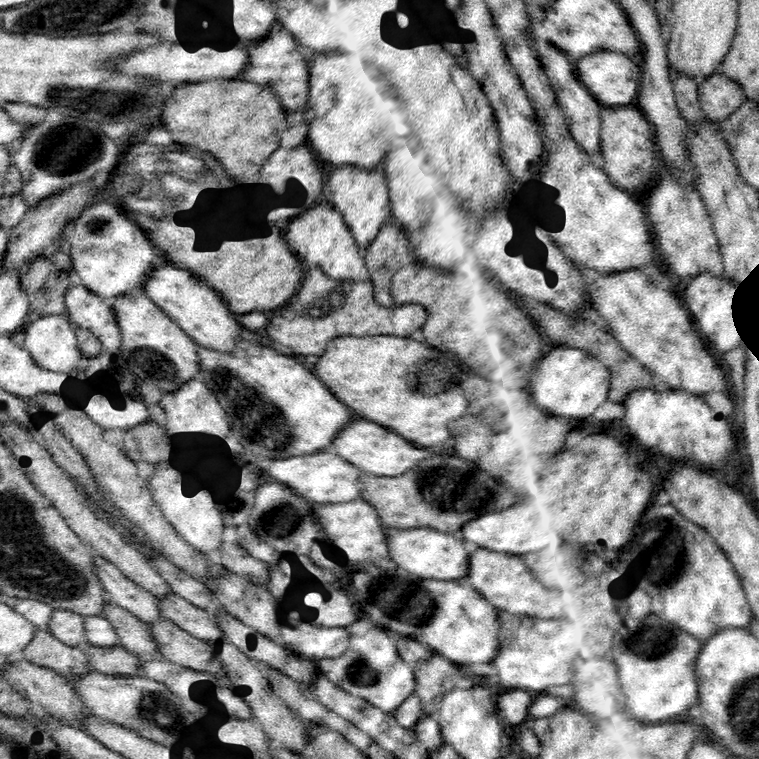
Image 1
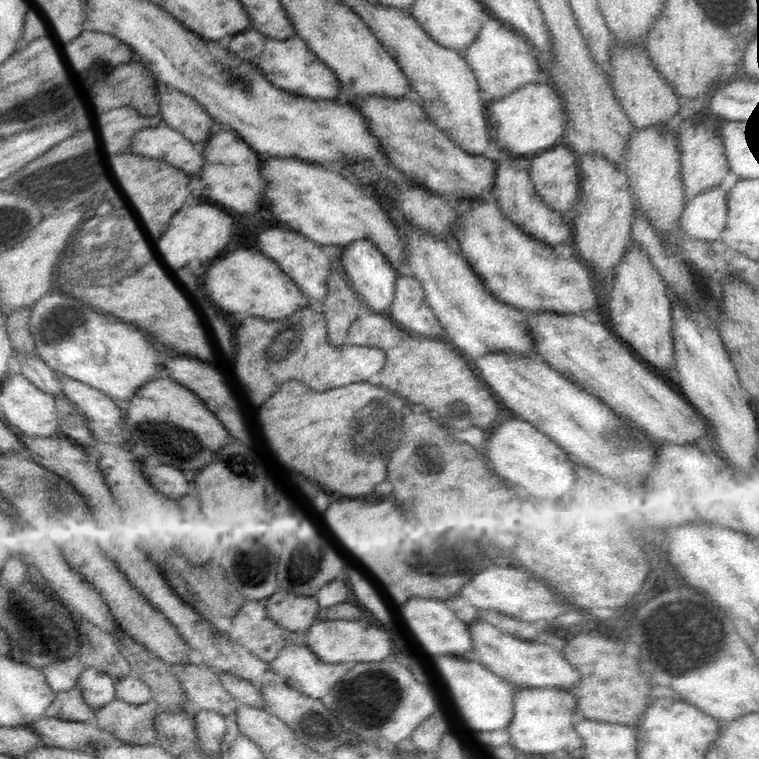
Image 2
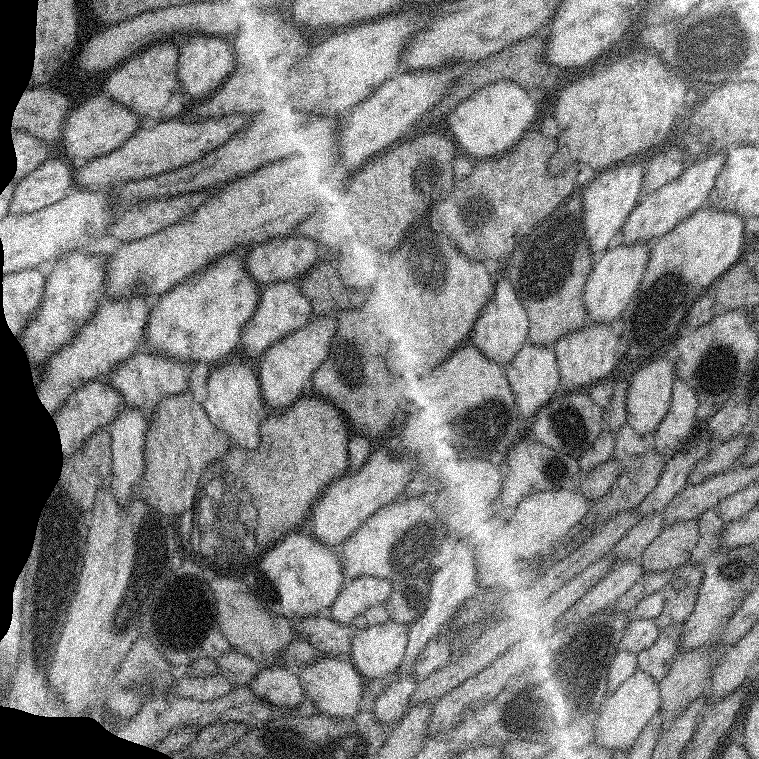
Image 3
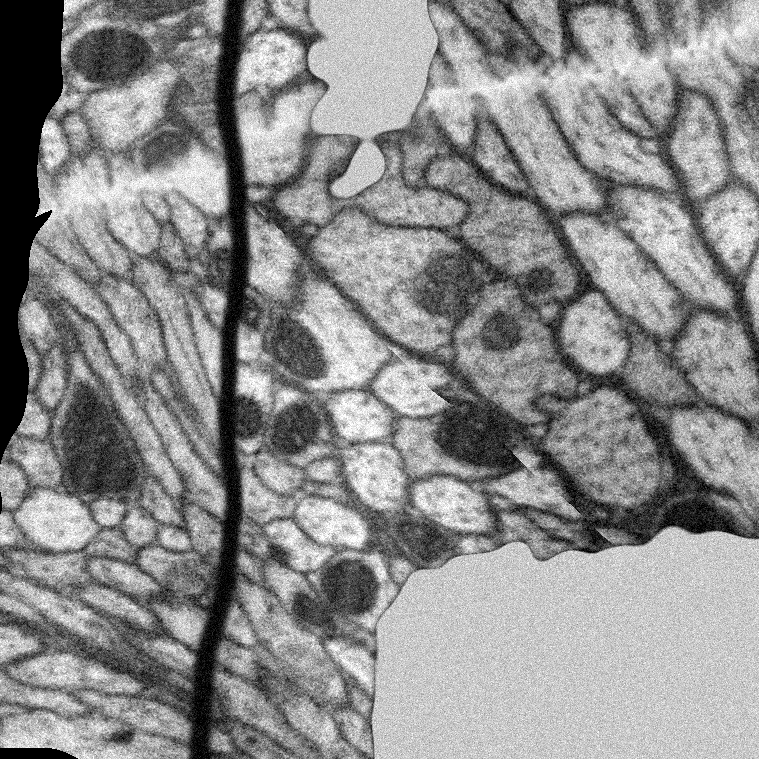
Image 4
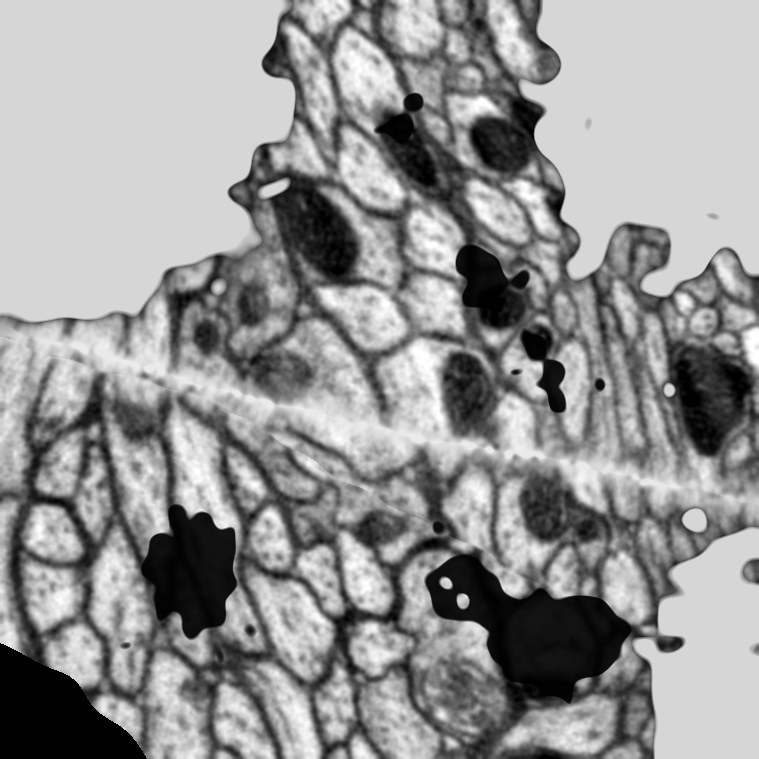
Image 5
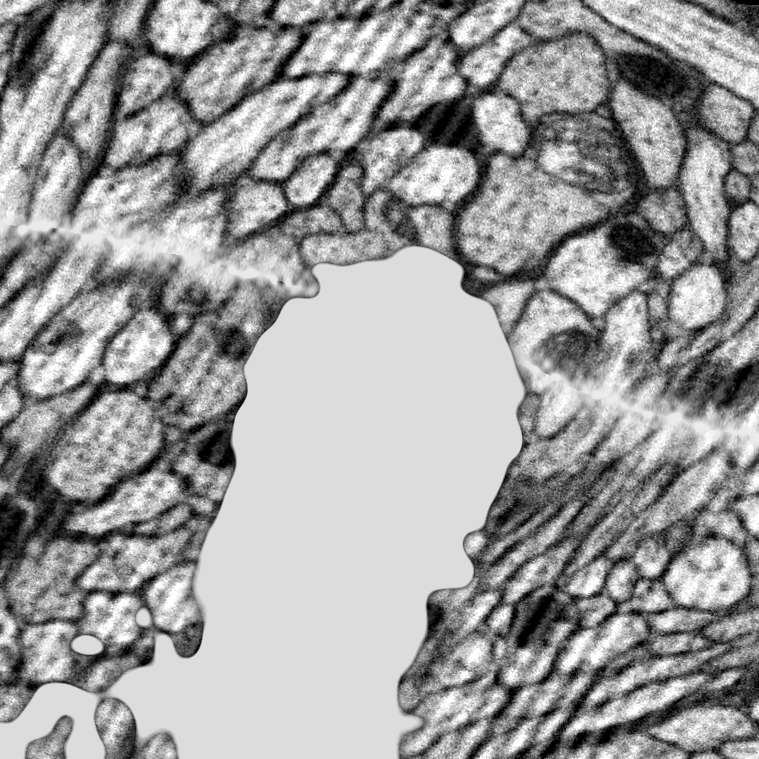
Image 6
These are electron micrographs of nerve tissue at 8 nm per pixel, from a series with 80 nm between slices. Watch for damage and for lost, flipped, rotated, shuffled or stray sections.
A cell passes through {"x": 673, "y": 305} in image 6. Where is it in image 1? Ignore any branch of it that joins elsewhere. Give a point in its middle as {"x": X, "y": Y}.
{"x": 52, "y": 341}

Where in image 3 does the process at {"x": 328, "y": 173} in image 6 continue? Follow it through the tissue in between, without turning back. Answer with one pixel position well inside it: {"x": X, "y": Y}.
{"x": 283, "y": 258}

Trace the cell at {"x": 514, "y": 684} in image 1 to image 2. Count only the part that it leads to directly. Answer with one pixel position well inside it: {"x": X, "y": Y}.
{"x": 545, "y": 720}

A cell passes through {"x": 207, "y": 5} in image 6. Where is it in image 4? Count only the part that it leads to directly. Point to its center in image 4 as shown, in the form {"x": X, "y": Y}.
{"x": 608, "y": 36}

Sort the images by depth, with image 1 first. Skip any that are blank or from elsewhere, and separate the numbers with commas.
1, 3, 5, 4, 2, 6

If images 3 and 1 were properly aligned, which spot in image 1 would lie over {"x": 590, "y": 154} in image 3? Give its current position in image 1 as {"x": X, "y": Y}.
{"x": 555, "y": 479}

